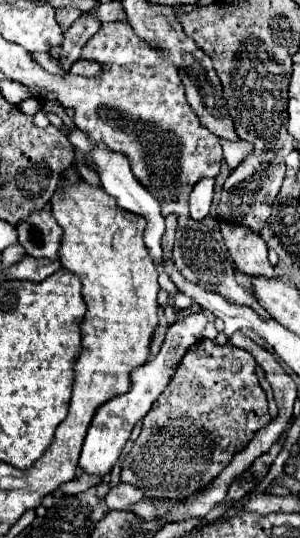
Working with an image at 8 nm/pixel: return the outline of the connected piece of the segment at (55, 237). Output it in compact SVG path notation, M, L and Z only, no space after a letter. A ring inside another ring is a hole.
M48 209L34 211L28 221L16 225L18 241L32 257L46 257L50 261L58 259L62 229Z

